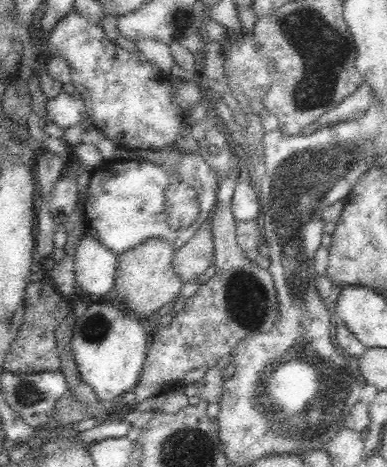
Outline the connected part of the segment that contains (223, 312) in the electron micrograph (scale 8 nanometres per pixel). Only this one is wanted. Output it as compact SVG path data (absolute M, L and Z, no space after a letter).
M212 128L206 131L204 138L198 144L198 154L218 172L218 177L220 177L216 204L213 210L214 215L212 218L207 219L213 236L213 245L215 248L213 265L216 266L216 273L209 280L202 283L193 296L187 298L182 311L174 313L172 320L165 320L156 328L151 328L150 341L146 349L142 372L136 386L133 388L136 394L135 403L144 402L150 396L158 396L159 394L167 395L177 386L183 384L186 374L193 368L210 368L211 366L216 366L222 357L228 356L228 354L232 355L234 348L244 338L254 336L258 332L272 330L278 324L278 318L280 318L278 293L276 293L275 284L270 272L252 263L237 243L235 235L237 222L231 208L232 197L239 180L237 173L229 166L231 157L229 139L222 131L219 132L216 128Z

